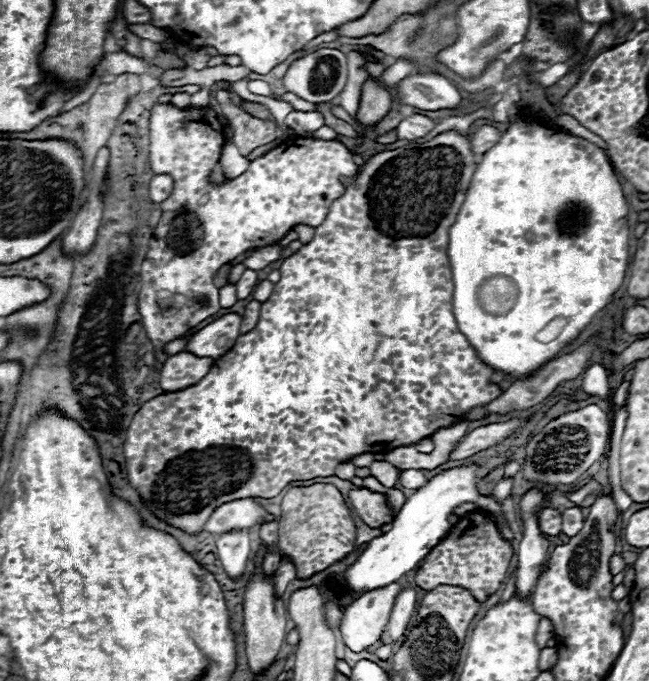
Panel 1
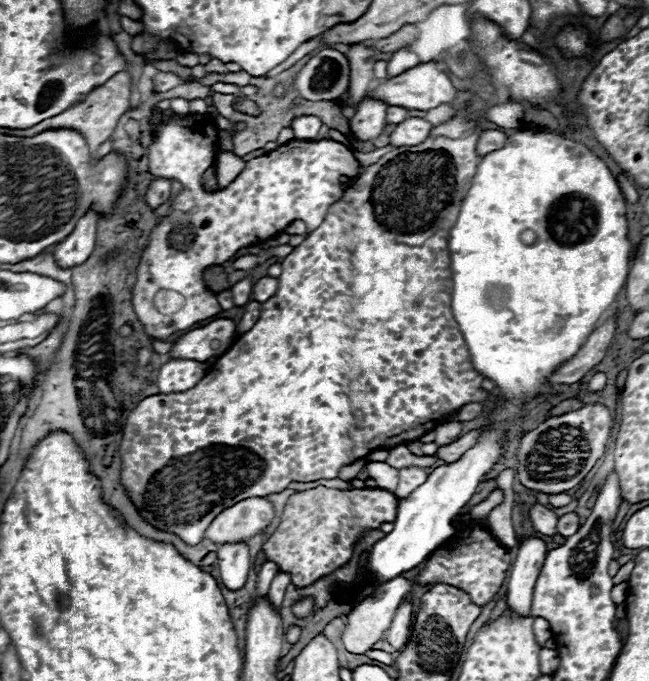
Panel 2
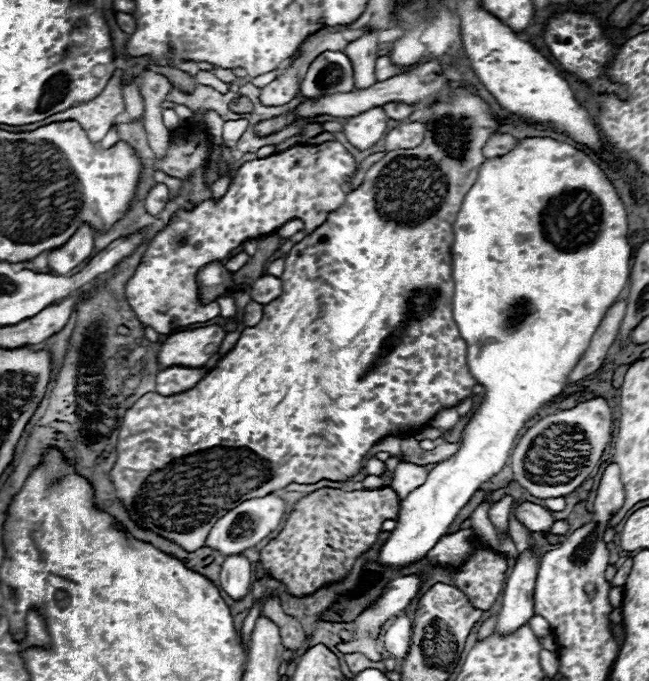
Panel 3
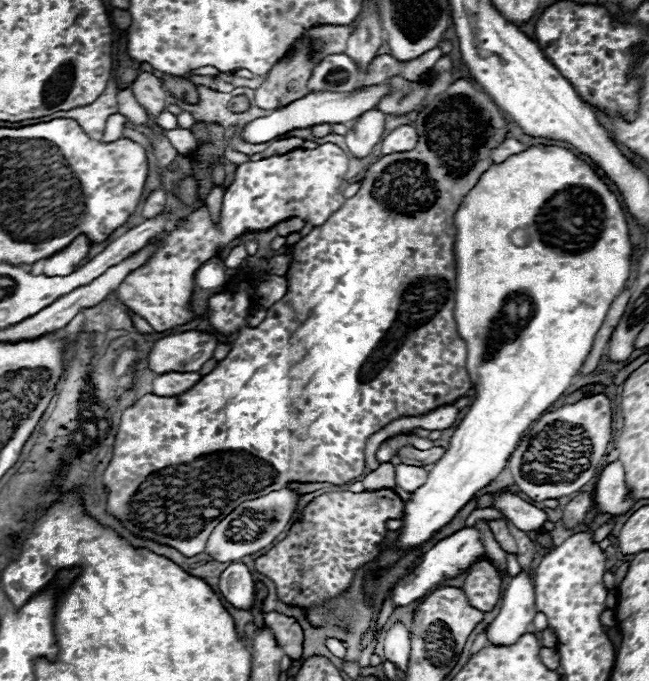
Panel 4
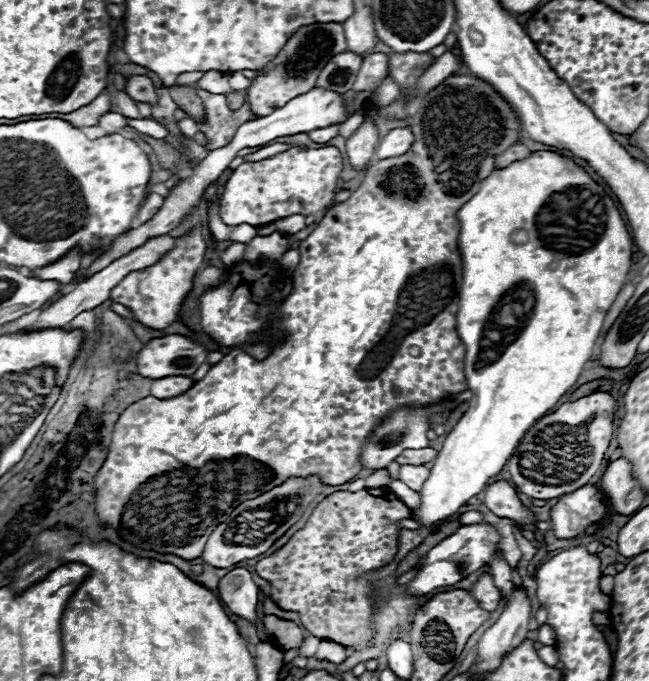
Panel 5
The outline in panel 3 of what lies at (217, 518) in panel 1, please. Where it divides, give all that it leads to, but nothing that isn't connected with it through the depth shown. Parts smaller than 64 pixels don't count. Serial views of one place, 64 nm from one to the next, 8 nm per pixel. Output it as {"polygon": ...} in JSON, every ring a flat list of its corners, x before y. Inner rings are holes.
{"polygon":[[268,494,268,496,262,496,262,498,244,500,242,504,238,504,230,512,226,512,212,526,210,534,206,536,206,544,210,548,220,550,224,556,226,554,234,554,234,552,244,552,246,548,256,546,258,542,262,542,272,530,276,530,278,524,280,524,280,520,282,520,282,514,284,514,284,502,276,494]]}

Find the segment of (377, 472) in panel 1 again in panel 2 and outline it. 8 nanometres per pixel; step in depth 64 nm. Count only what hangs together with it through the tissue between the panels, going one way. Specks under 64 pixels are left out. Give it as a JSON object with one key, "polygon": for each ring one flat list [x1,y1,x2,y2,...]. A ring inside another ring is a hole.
{"polygon":[[368,462,366,470,368,470,370,478,376,480,378,488,390,490,390,492,396,490,396,486,398,486,398,470,396,468,388,466,386,462]]}

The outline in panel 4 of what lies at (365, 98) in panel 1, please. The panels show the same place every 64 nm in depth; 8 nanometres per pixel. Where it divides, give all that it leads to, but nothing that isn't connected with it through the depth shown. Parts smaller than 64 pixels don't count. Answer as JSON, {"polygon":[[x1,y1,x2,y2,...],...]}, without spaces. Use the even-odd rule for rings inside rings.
{"polygon":[[374,108,370,112,364,112,358,120,354,120,344,138,348,150,356,158,364,158,382,140,382,134,384,134,384,112]]}

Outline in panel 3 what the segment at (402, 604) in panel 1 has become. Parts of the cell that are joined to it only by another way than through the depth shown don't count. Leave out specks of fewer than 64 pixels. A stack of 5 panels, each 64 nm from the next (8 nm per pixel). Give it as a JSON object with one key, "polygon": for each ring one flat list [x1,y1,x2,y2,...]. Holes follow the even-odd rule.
{"polygon":[[400,614,384,634,384,648,388,650,390,658,402,660,410,648,410,638,412,638,410,618,406,614]]}

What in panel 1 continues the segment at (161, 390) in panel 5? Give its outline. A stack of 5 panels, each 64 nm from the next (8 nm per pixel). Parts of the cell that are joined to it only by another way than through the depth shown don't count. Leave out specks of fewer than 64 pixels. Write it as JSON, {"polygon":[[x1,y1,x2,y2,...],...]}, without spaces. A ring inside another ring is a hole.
{"polygon":[[178,352,164,362,160,372,160,384,164,392,184,390,194,386,212,368,214,360,208,356,196,356,192,352]]}

